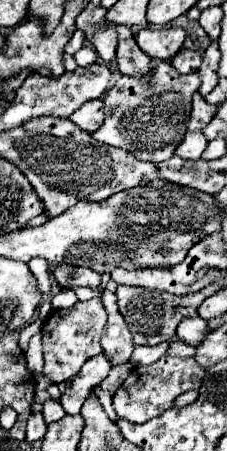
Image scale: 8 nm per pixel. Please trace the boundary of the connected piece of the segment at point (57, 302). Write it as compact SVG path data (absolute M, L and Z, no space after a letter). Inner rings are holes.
M63 289L52 299L52 306L56 310L70 308L76 303L76 296L70 292L70 289Z

